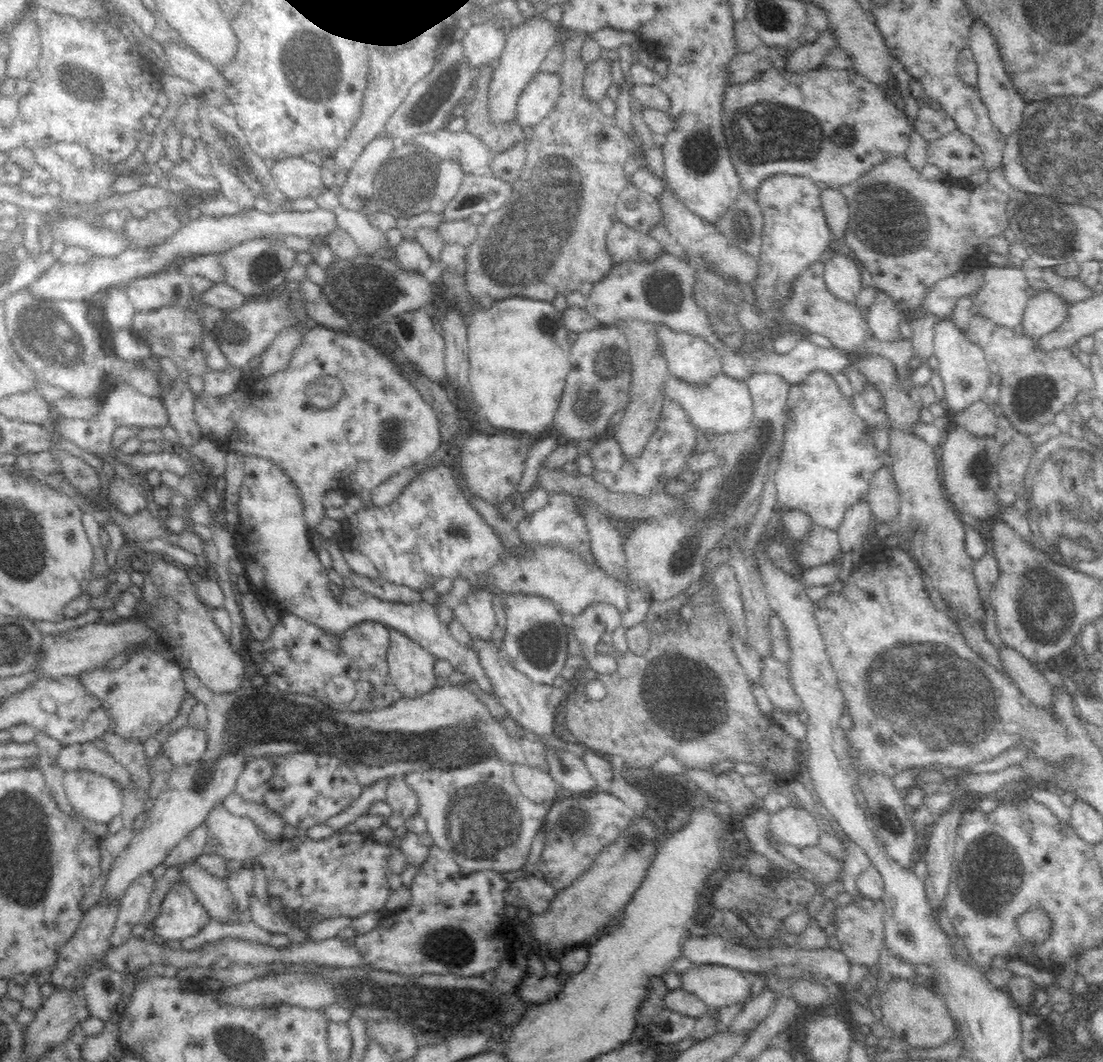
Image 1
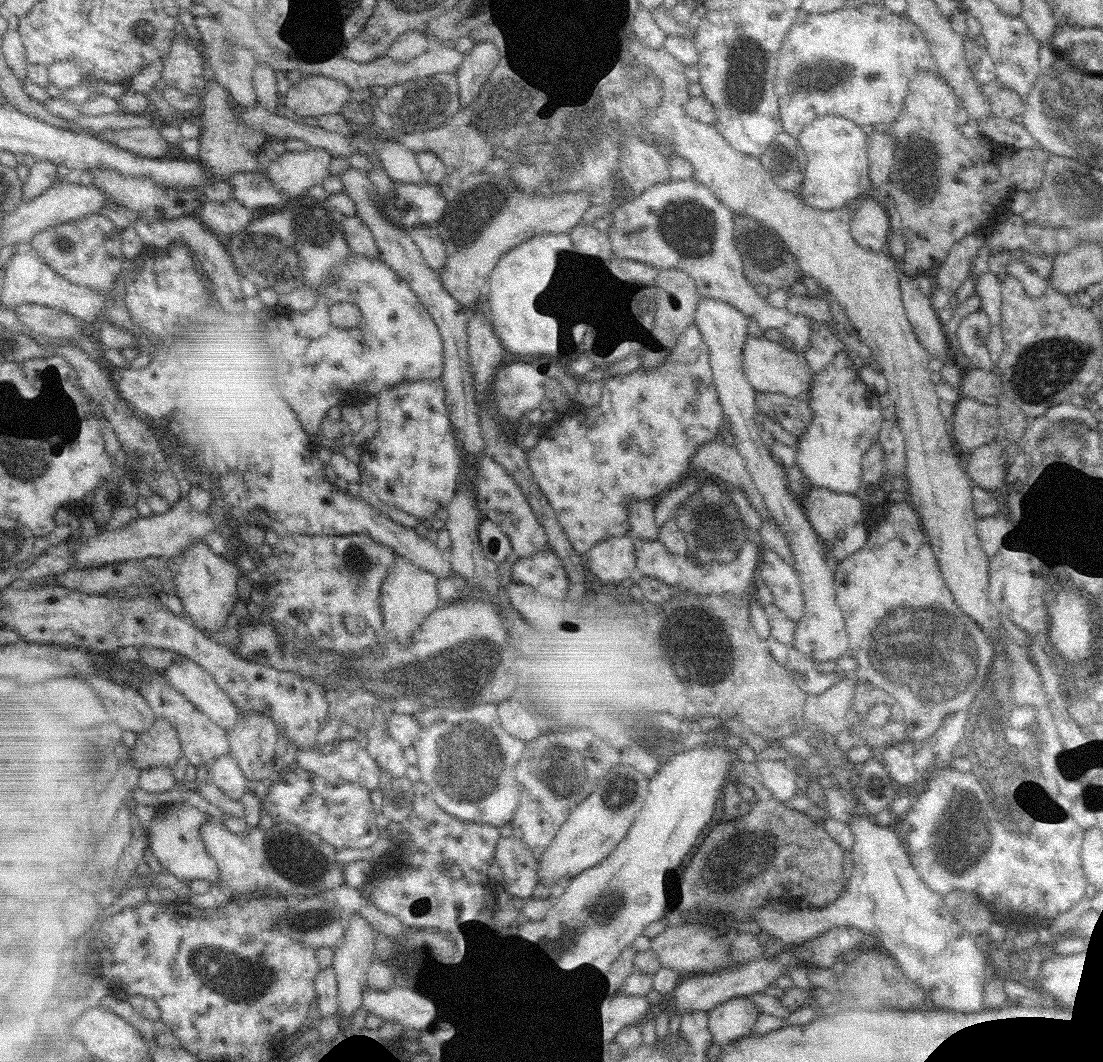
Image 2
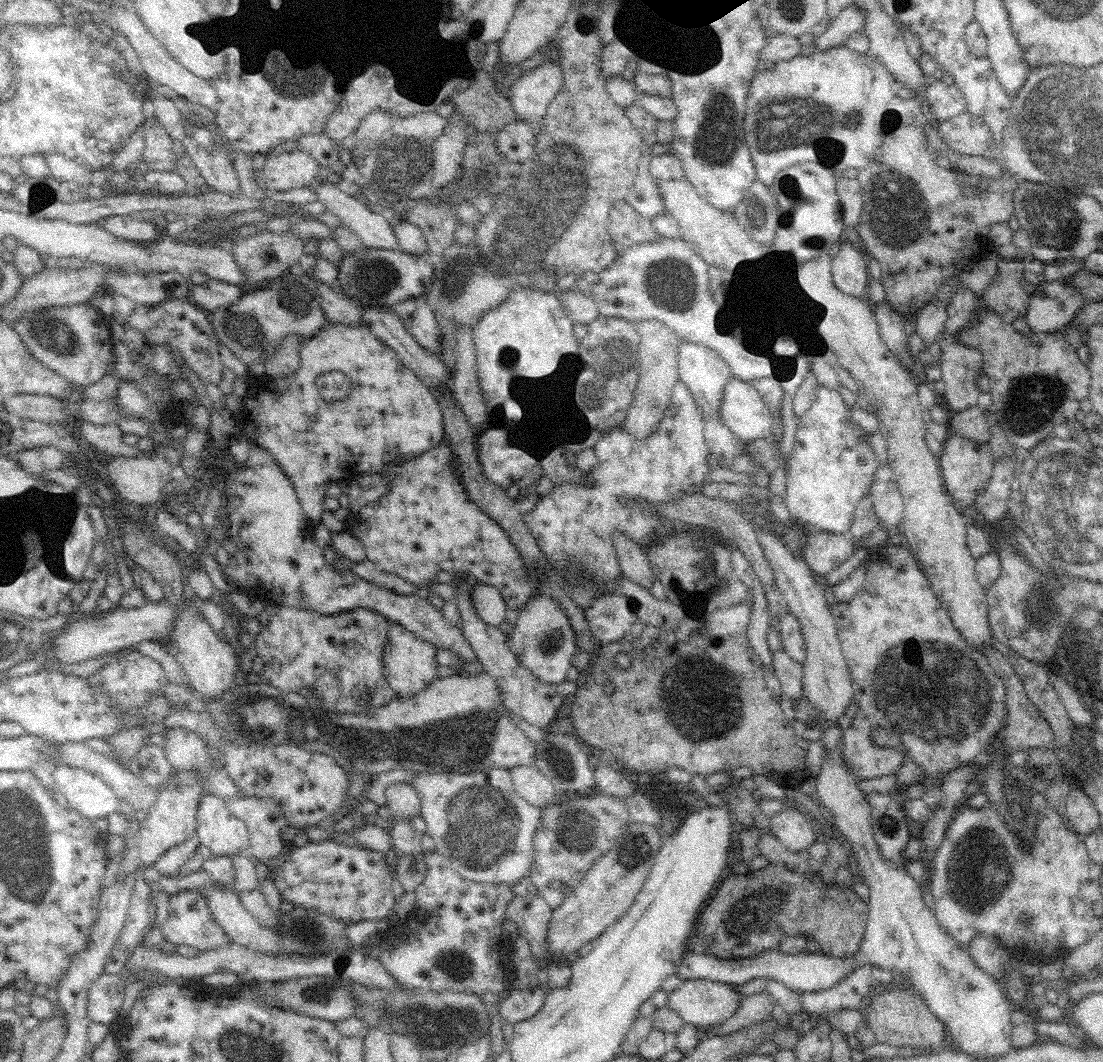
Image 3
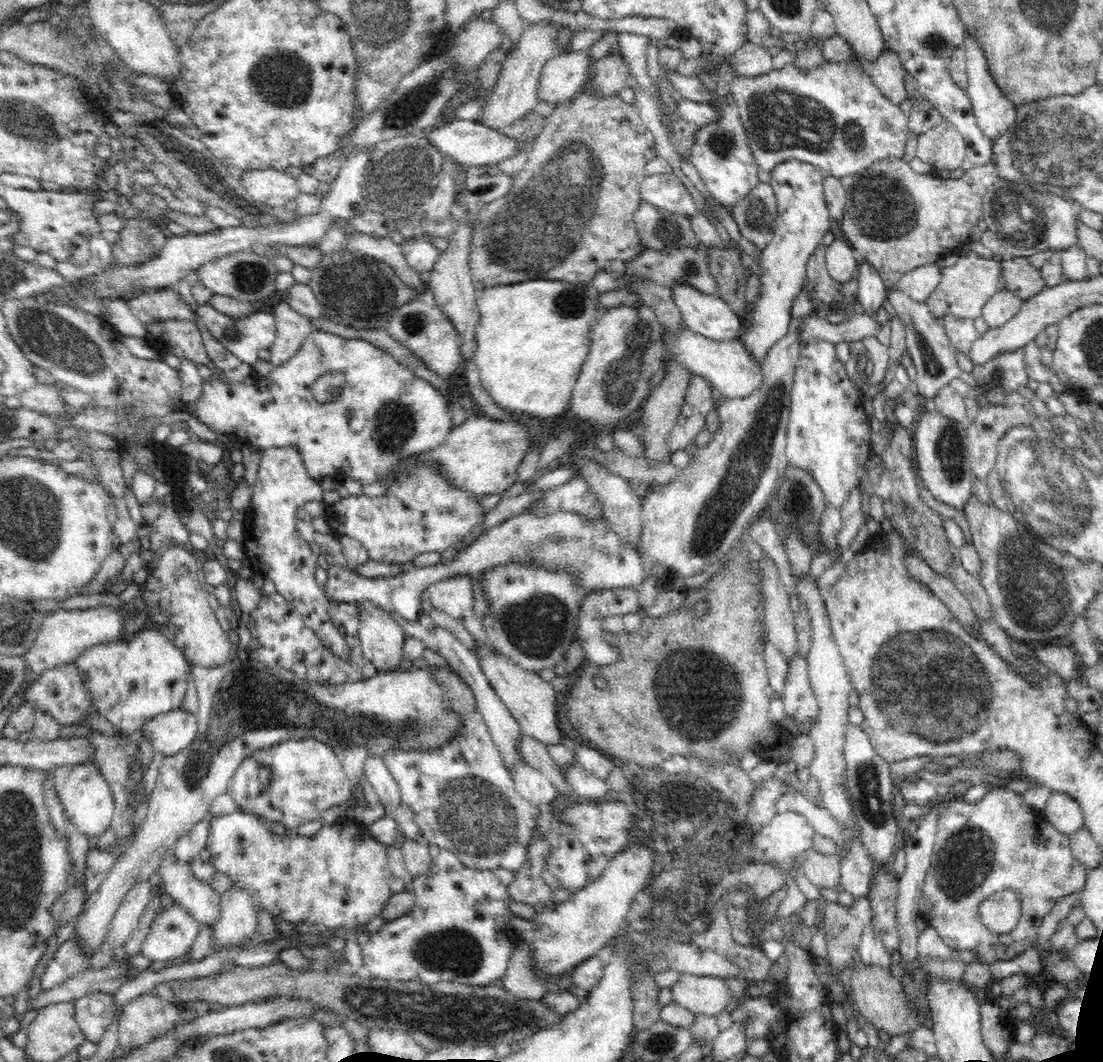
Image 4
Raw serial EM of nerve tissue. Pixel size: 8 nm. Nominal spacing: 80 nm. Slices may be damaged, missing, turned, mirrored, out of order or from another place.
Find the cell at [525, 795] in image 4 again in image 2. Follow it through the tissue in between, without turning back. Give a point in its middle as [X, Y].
[516, 719]

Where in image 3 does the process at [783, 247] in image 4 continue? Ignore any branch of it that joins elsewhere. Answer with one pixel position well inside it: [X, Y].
[809, 222]

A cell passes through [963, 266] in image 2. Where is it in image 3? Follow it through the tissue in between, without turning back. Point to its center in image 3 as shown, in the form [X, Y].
[930, 319]

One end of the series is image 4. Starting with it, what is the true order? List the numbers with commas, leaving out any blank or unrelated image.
4, 1, 3, 2

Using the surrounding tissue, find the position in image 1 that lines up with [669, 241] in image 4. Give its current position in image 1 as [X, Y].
[641, 265]

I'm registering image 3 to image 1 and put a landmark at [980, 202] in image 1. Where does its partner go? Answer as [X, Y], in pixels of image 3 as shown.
[983, 185]

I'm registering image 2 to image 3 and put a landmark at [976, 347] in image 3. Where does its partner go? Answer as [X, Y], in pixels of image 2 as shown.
[989, 310]

